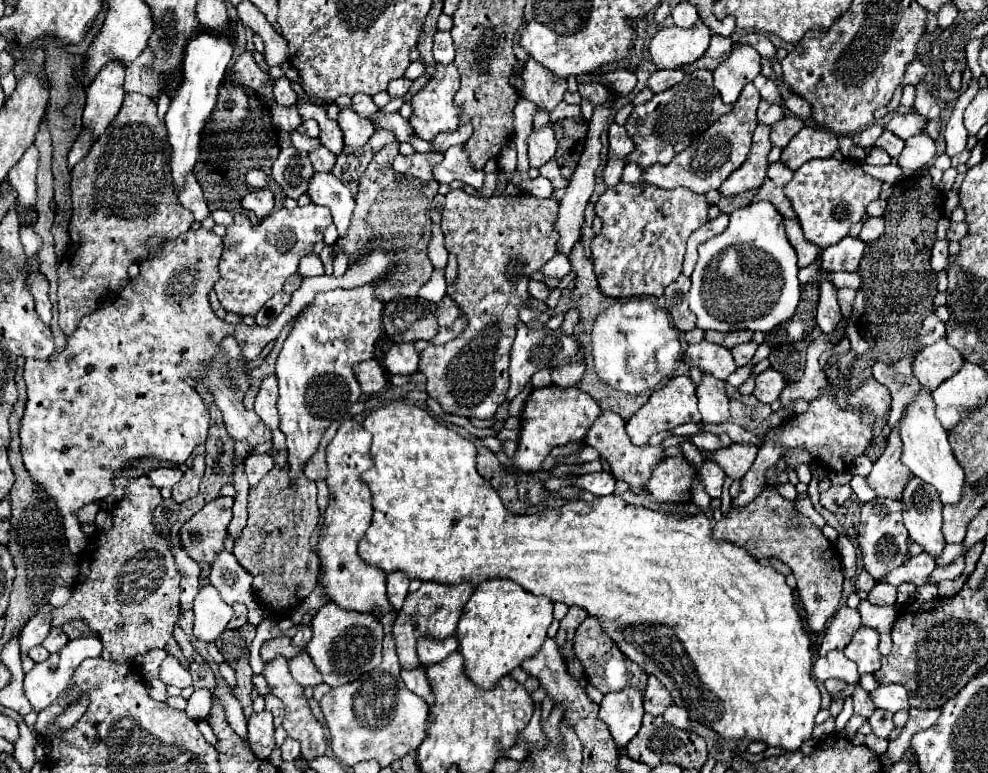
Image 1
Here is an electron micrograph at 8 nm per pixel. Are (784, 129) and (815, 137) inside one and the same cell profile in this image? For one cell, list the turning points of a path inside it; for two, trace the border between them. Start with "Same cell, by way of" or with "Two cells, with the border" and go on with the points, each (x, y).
Two cells, with the border (782, 149), (786, 148), (787, 144), (789, 144), (789, 142), (808, 123)

